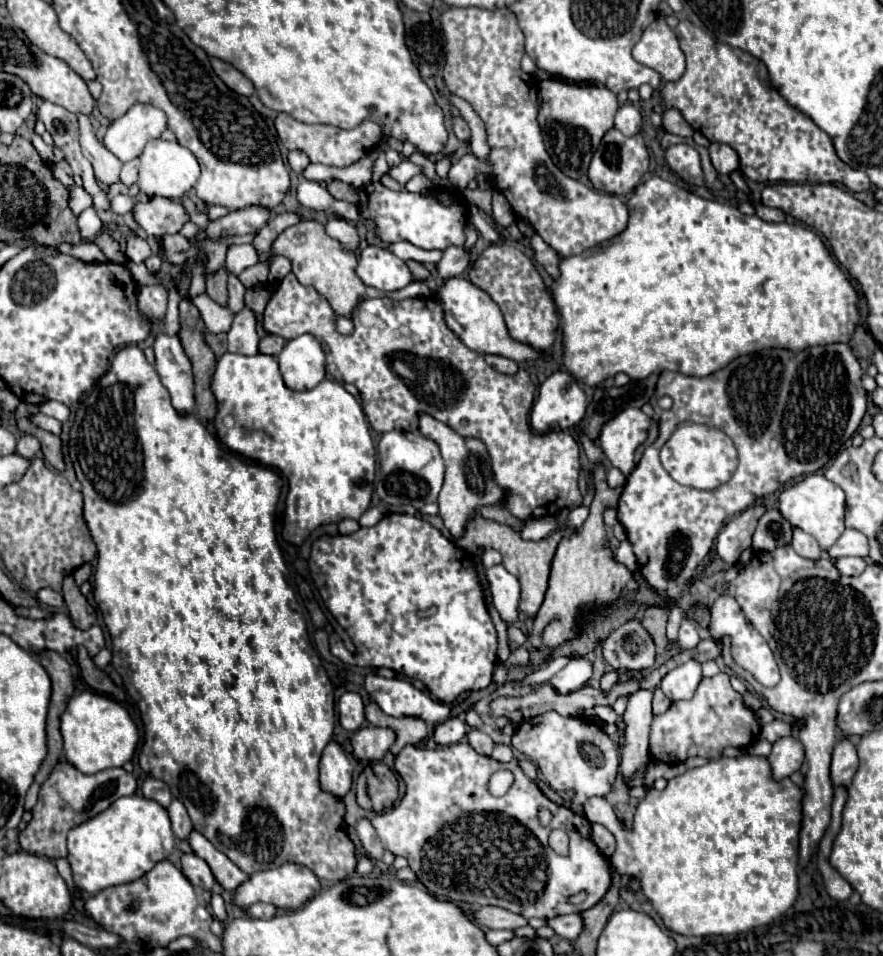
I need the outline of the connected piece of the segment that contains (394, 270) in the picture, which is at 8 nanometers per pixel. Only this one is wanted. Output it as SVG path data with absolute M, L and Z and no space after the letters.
M368 246L362 250L356 274L366 286L382 292L400 290L414 280L412 272L400 258L378 246Z

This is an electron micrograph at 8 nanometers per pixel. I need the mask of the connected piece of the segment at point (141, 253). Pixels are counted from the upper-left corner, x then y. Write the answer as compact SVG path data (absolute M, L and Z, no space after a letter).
M132 236L128 238L128 248L126 248L126 256L134 262L144 262L148 256L152 254L150 244L146 242L146 238L142 236Z

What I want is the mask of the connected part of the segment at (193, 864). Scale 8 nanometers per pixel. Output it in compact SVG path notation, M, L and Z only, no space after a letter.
M192 852L182 854L182 872L194 886L198 886L202 890L212 890L212 886L216 882L208 864Z

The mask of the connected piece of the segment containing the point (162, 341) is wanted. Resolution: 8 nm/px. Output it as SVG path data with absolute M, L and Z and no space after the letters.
M158 334L154 342L156 354L156 372L160 374L162 384L172 396L172 404L178 412L194 410L194 382L190 360L182 348L178 336Z

